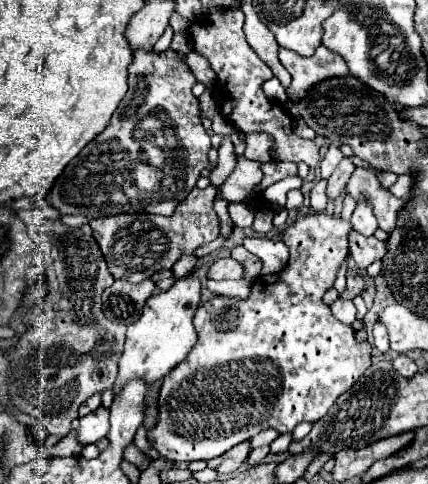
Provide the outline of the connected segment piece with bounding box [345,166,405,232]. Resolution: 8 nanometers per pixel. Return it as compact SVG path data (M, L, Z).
M355 166L353 176L349 178L345 186L345 194L353 200L365 198L367 204L373 208L373 214L379 222L379 228L385 232L391 232L395 228L397 212L403 208L403 200L395 198L383 184L379 182L379 174L383 174L379 168L373 166Z

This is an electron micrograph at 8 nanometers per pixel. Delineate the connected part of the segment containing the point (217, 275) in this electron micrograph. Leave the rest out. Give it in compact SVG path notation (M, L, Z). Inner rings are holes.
M231 256L219 258L209 266L209 278L211 280L243 280L245 278L245 266Z

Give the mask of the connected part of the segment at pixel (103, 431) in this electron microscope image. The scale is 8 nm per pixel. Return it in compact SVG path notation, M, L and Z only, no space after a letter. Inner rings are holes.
M99 406L95 412L87 414L81 418L81 424L79 424L79 430L77 430L77 438L81 444L93 444L101 438L107 436L109 432L109 408L105 406Z

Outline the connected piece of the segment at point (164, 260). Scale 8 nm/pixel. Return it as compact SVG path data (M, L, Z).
M215 186L193 188L189 196L177 204L173 216L153 216L147 212L117 214L91 220L93 238L97 240L113 278L125 278L133 284L147 280L153 272L169 270L181 256L191 256L203 244L213 242L221 234L219 216L213 210Z

